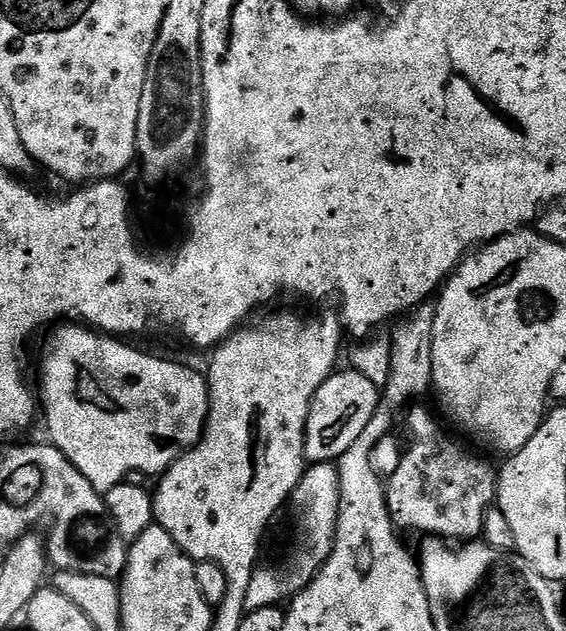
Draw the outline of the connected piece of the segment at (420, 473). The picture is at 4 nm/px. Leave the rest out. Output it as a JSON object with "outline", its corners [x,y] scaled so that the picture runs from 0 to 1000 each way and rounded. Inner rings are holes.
{"outline":[[[731,640],[716,651],[724,708],[680,765],[684,805],[705,842],[733,840],[739,849],[783,856],[837,856],[859,827],[859,807],[876,796],[883,751],[845,719],[822,713],[751,650]],[[809,853],[809,854],[802,854]]]}

